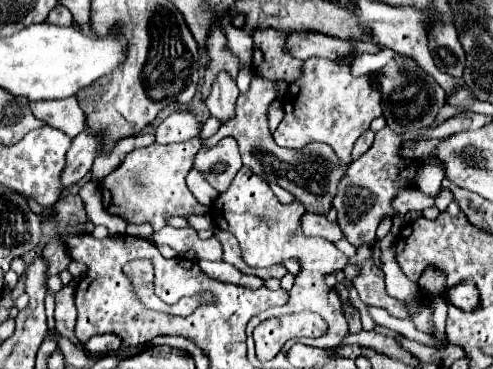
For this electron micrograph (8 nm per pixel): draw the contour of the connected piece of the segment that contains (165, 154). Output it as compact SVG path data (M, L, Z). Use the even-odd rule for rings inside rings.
M190 138L180 144L152 144L148 148L138 148L126 156L126 160L102 180L102 204L112 216L122 216L132 224L150 222L154 230L166 226L170 216L190 216L206 214L194 194L186 186L186 174L192 168L194 156L200 150L200 138Z

